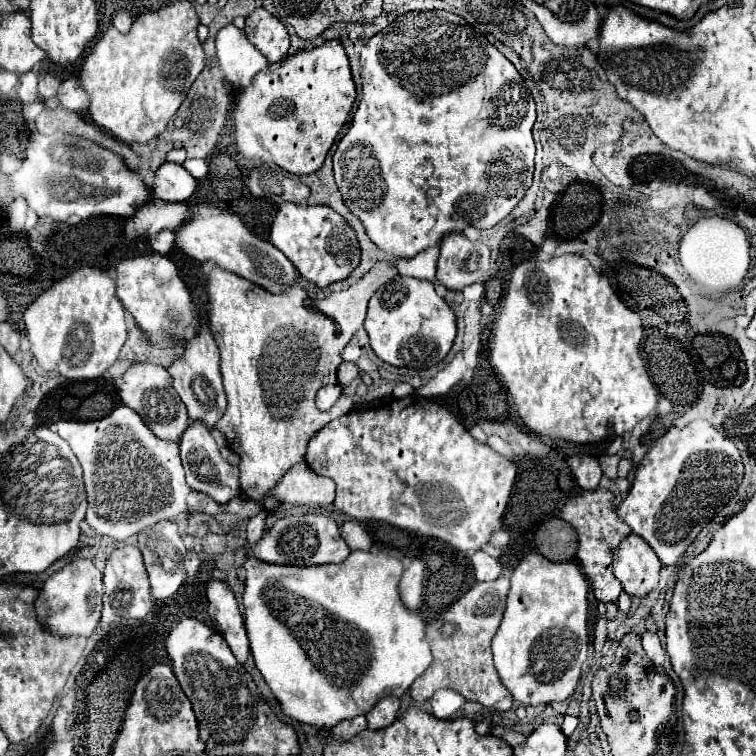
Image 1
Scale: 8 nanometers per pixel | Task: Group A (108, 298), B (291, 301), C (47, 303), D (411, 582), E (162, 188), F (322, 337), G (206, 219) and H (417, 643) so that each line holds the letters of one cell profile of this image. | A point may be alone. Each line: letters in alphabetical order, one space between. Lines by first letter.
A C
B F
D
E
G
H

